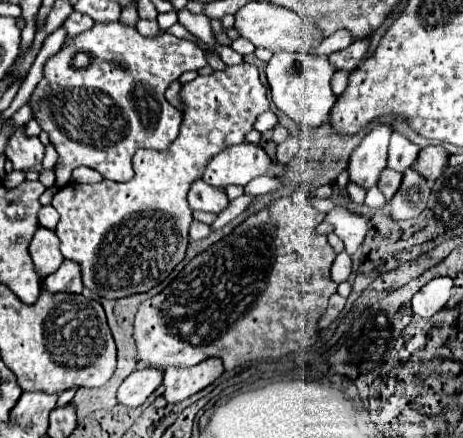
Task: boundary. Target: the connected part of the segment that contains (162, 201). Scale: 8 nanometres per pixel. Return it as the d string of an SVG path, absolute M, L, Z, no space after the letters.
M248 63L232 65L210 75L198 75L194 81L182 85L180 101L184 105L184 119L178 137L164 151L138 149L132 159L134 177L130 181L118 183L102 179L100 183L92 185L68 183L66 187L58 189L52 199L54 209L60 213L60 223L54 231L62 241L62 255L80 263L84 285L100 297L120 299L134 293L150 291L174 271L174 267L184 259L188 247L188 227L192 223L192 209L186 201L186 195L190 185L202 177L210 157L230 145L242 143L246 135L254 129L258 115L270 109L266 89L258 79L258 69Z

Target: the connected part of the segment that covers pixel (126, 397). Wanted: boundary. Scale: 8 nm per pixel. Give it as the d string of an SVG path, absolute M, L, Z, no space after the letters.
M158 367L136 369L118 389L118 403L126 407L142 405L162 383L164 371Z

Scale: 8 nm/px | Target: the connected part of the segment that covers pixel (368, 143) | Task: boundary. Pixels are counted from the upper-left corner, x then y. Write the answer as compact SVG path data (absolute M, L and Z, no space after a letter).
M378 123L360 141L360 145L350 155L350 163L348 163L350 181L366 189L378 183L378 175L386 167L386 151L388 151L390 133L392 133L392 125Z

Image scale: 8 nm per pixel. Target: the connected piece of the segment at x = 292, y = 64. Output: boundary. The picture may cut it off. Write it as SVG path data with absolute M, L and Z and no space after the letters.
M276 51L266 63L266 77L270 83L270 93L274 105L294 119L300 127L312 129L324 123L330 115L336 95L330 89L330 79L334 75L334 65L328 61L328 55L310 55L298 51Z

